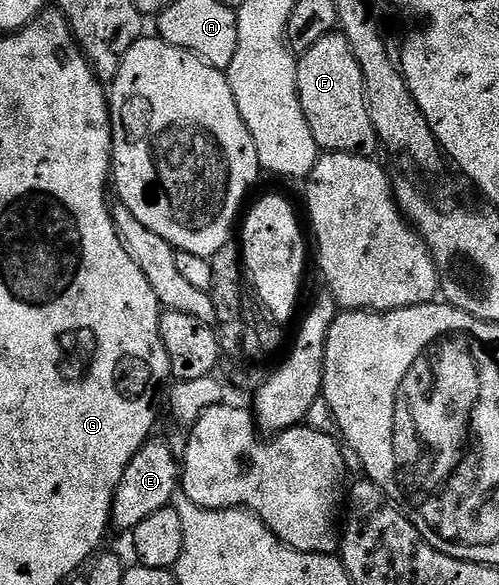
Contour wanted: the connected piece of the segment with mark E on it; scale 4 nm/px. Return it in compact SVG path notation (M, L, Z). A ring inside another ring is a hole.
M149 440L145 442L141 450L126 464L126 472L122 472L122 480L116 489L116 495L112 501L111 525L125 532L135 530L142 520L150 520L154 512L158 512L163 506L169 505L178 493L181 485L182 466L175 454L164 442Z

